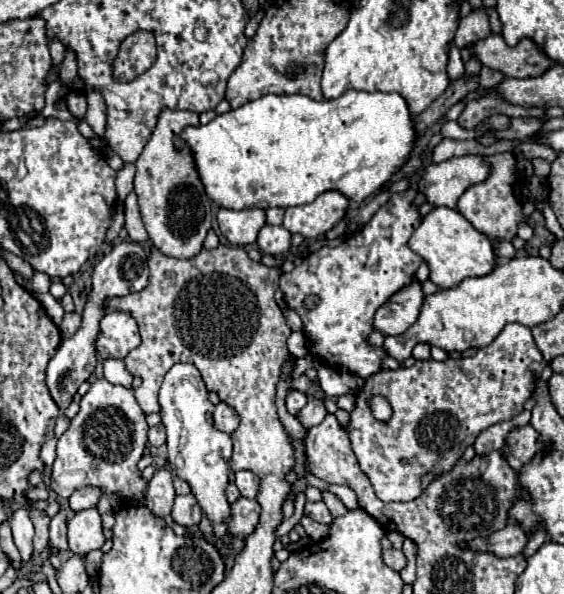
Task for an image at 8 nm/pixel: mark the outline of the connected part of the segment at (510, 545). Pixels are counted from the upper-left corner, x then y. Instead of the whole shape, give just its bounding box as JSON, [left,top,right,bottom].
[470,521,530,557]

